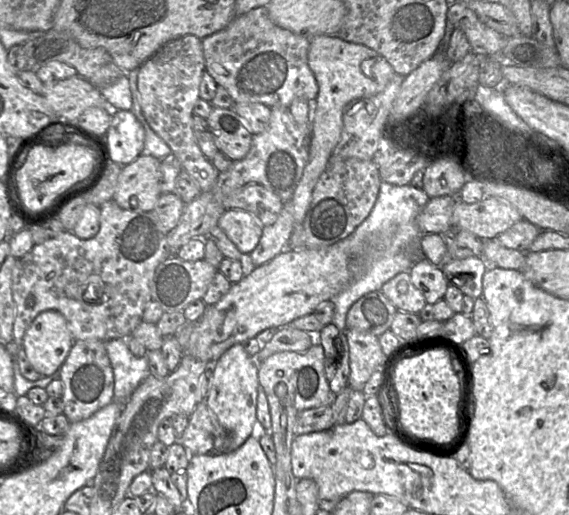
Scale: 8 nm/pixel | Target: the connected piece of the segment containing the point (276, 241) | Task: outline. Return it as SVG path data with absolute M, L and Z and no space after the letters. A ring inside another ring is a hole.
M285 202L275 223L263 226L262 235L255 249L249 254L249 264L263 265L288 248L294 230L290 202Z

